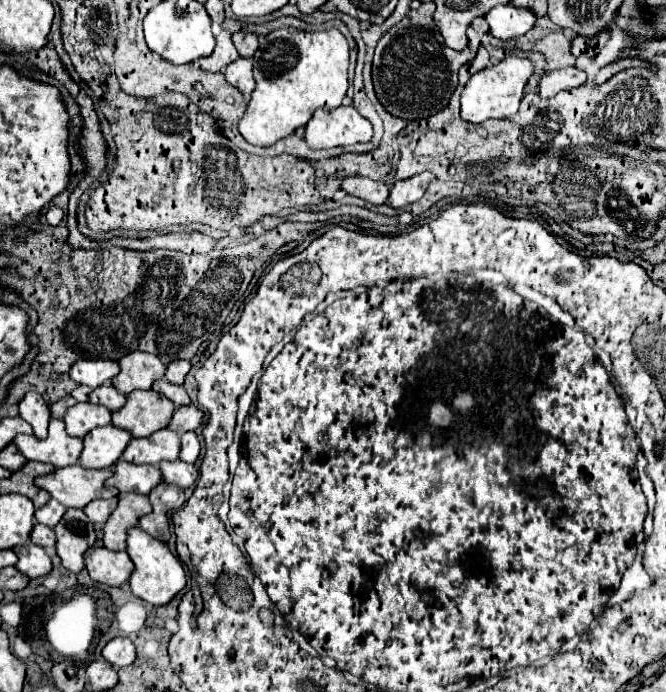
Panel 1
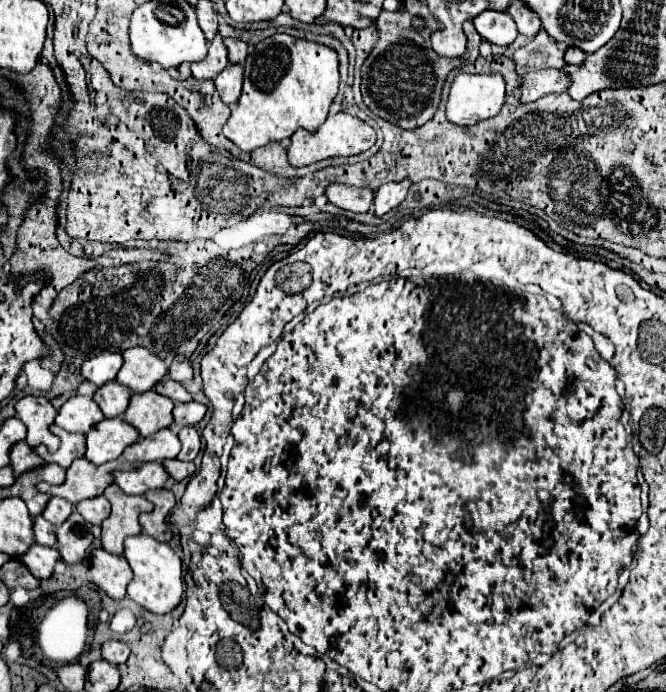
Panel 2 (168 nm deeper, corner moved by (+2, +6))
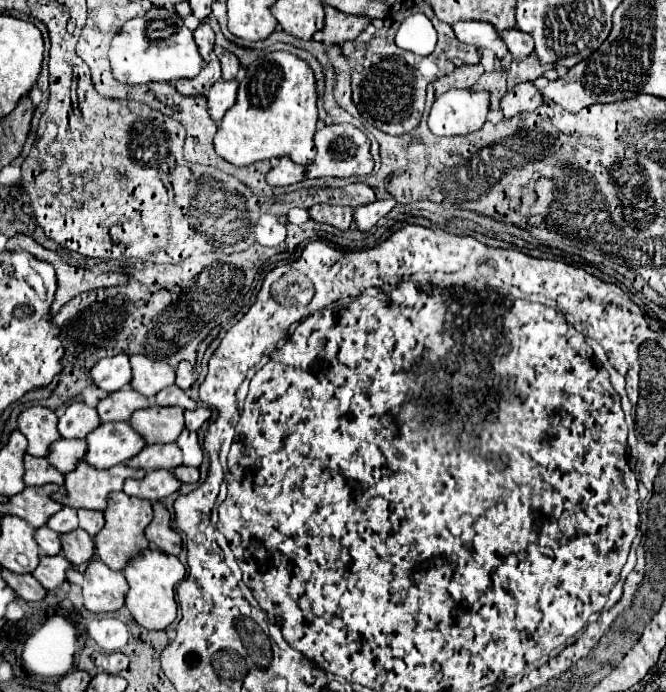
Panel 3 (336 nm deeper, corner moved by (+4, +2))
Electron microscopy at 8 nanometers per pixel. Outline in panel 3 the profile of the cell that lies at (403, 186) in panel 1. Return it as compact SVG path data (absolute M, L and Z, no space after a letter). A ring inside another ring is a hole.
M389 198L369 202L367 206L357 206L355 208L355 224L357 224L357 228L363 230L363 232L371 230L379 222L379 218L383 218L395 206L397 206L395 200L389 200Z

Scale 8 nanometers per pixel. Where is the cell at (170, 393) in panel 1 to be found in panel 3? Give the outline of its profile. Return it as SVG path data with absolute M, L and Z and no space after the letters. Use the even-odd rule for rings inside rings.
M175 384L157 392L155 398L157 398L159 406L179 406L179 408L185 408L185 410L195 410L197 408L195 400Z

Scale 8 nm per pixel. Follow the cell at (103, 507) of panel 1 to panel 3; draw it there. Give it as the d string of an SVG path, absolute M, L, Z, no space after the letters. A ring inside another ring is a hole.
M79 510L79 526L87 530L91 536L95 536L103 528L103 512L99 510Z

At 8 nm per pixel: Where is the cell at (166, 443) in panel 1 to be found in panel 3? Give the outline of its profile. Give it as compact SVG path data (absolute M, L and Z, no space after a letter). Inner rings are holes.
M175 442L169 444L147 444L135 458L131 458L131 462L127 462L127 466L131 468L143 468L143 470L157 470L157 468L175 468L179 466L183 460L181 450Z

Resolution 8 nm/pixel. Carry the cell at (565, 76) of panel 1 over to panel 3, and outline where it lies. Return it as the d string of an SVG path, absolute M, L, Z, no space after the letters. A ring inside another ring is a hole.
M523 82L517 84L513 90L509 90L503 100L501 100L501 110L505 118L511 118L519 112L529 112L535 110L543 104L543 94L539 88L535 88L533 82Z

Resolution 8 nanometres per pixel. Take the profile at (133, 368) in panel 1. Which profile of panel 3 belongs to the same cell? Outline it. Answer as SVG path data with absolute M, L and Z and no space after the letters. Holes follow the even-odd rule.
M133 354L129 360L133 368L133 378L129 386L135 392L153 398L159 390L175 384L175 370L169 364L143 354Z

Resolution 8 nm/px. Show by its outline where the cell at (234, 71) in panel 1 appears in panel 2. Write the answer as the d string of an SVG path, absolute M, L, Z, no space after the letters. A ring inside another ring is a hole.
M229 64L217 78L215 78L215 88L221 96L221 100L231 106L239 100L241 94L241 84L243 84L243 68L239 64Z

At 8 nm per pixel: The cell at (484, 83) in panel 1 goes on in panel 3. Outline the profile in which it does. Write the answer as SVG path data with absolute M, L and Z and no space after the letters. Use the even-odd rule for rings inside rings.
M453 88L441 94L429 112L429 128L437 136L457 136L479 130L487 122L491 94L485 90Z

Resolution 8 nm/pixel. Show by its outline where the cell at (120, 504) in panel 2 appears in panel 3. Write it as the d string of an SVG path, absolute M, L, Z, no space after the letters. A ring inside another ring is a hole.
M125 492L109 494L109 502L105 508L105 526L95 536L95 546L99 558L111 568L111 570L123 570L125 564L143 548L149 546L143 530L153 520L153 508L149 500L139 500L133 496L127 496Z

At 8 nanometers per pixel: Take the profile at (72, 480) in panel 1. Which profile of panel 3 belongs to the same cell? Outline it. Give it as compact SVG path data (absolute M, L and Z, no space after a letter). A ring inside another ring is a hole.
M79 462L77 468L65 474L65 496L61 504L71 508L89 508L105 510L107 494L121 490L125 478L143 478L145 470L123 466L113 466L111 470L97 470L87 462Z

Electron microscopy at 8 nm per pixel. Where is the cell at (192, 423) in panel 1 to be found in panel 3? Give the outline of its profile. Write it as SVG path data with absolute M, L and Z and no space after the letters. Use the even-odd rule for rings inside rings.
M195 408L195 410L185 410L185 428L189 430L199 430L203 426L203 422L207 422L211 418L211 410L209 408Z

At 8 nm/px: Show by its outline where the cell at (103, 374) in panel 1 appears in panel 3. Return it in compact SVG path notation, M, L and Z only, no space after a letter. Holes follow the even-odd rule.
M117 354L117 356L111 356L111 358L103 358L101 362L97 362L93 366L91 378L105 392L119 390L121 386L129 384L129 380L131 380L129 356Z

